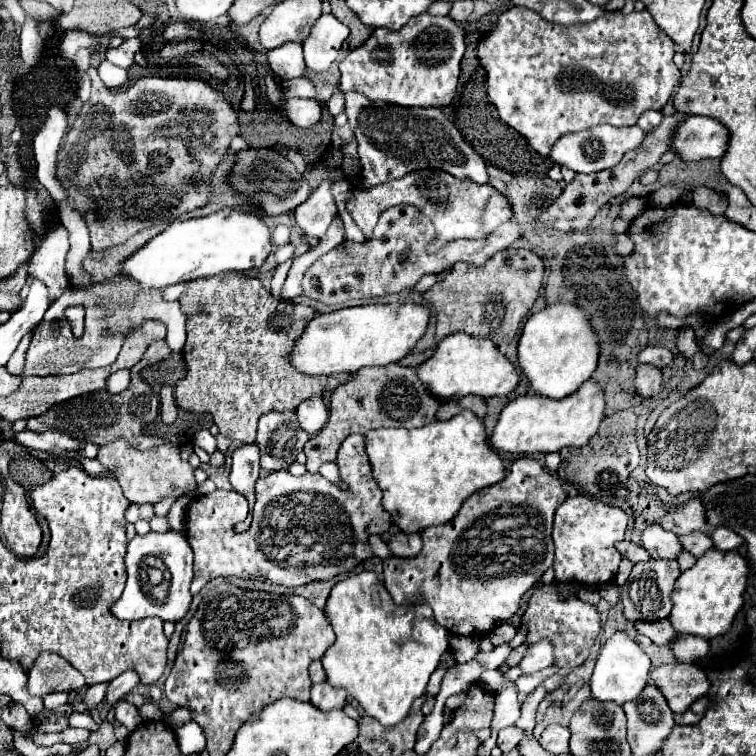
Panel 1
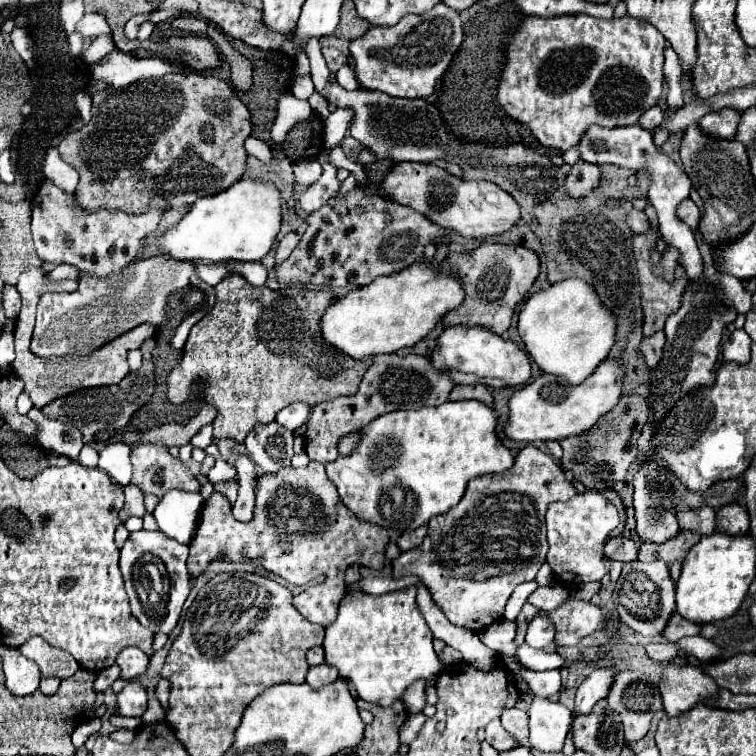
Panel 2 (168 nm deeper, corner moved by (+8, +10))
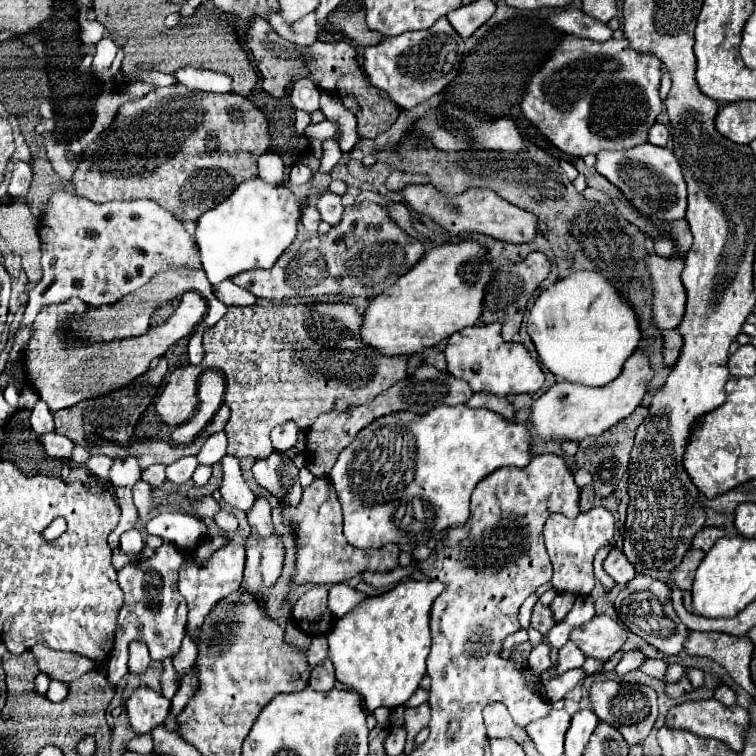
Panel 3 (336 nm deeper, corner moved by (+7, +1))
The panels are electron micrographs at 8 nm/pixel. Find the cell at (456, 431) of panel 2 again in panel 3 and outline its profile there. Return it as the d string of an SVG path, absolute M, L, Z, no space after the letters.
M459 404L459 406L437 406L433 408L431 412L427 414L411 414L411 412L393 412L393 414L387 414L383 418L377 418L375 422L371 422L369 426L365 426L357 436L355 440L343 448L343 452L339 454L337 458L337 464L333 466L331 474L329 474L329 480L337 492L339 502L343 506L343 518L345 518L345 536L347 536L347 542L355 548L381 548L389 542L393 544L427 544L427 540L449 528L449 526L457 526L457 524L463 524L467 522L469 518L469 500L471 500L471 492L473 488L485 478L489 476L491 472L503 468L503 466L527 466L531 462L531 434L527 430L527 426L523 424L517 424L517 422L509 422L505 420L503 416L487 410L487 408L469 408L465 404Z

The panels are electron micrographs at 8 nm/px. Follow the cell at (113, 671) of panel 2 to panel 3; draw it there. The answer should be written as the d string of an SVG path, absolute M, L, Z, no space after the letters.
M163 544L157 550L157 554L151 556L149 560L141 562L141 566L127 564L121 570L117 570L117 582L123 590L125 602L119 612L119 620L117 620L119 630L115 632L115 650L111 650L111 660L109 660L107 680L111 684L117 684L128 673L128 647L131 640L145 640L151 660L155 661L155 664L161 664L165 658L173 658L179 652L183 636L185 636L185 624L187 624L187 602L177 590L177 574L179 574L181 564L183 564L183 554L179 550L175 550L175 546Z

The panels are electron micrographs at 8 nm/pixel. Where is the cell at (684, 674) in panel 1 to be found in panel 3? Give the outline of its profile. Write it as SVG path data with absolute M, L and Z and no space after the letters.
M715 698L699 700L699 702L685 702L685 704L675 706L675 708L669 710L667 726L669 728L689 730L691 734L697 734L701 738L721 740L727 746L731 746L731 750L739 752L739 750L743 750L743 738L745 738L745 732L749 730L749 712L745 708L741 708L741 706L737 706L737 704L725 706Z

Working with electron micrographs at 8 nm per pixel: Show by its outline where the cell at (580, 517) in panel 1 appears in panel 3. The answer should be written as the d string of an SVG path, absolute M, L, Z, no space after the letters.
M591 508L589 512L579 514L577 518L551 514L543 526L543 536L545 536L547 554L555 568L555 574L551 580L555 584L555 590L571 592L577 596L589 596L595 586L595 576L593 576L595 552L601 546L609 544L613 534L615 534L615 520L613 520L613 514L605 508Z

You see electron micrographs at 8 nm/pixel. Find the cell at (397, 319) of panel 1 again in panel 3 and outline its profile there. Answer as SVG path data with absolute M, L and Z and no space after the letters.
M473 240L427 250L395 286L369 302L361 328L363 342L391 356L415 354L437 346L441 340L467 326L475 326L483 312L483 294L487 292L491 270L493 266L487 252Z

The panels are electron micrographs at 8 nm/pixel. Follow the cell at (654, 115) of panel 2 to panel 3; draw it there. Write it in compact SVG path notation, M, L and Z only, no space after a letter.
M653 124L649 130L649 142L655 146L665 146L667 136L669 136L669 132L667 132L667 126L663 126L663 124Z

